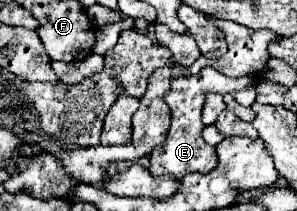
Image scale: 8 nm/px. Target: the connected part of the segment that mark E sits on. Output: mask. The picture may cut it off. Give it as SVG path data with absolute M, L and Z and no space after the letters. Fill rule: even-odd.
M204 67L198 75L180 75L172 79L172 87L170 91L164 95L166 103L170 105L172 111L172 125L170 125L170 133L164 139L164 143L160 143L152 155L150 155L150 173L152 175L172 175L176 179L182 179L188 173L206 173L212 171L218 163L216 159L216 147L208 145L202 139L202 103L208 91L214 93L230 93L240 105L252 105L256 99L256 79L254 77L226 77L220 71L212 69L212 67Z

